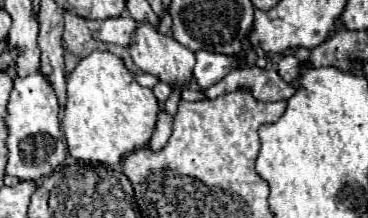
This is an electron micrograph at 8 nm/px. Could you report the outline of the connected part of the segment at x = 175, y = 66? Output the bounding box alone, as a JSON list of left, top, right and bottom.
[129,25,195,89]

